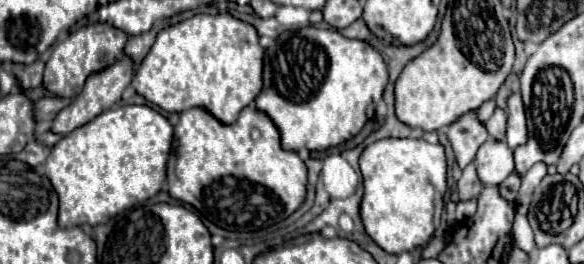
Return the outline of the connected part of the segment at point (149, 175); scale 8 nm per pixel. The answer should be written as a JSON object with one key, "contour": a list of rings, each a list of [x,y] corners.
{"contour":[[[113,106],[99,114],[89,124],[63,136],[45,162],[45,174],[51,180],[59,196],[59,226],[97,226],[107,218],[113,218],[137,202],[153,198],[165,182],[165,166],[173,142],[173,126],[165,116],[149,106]]]}

